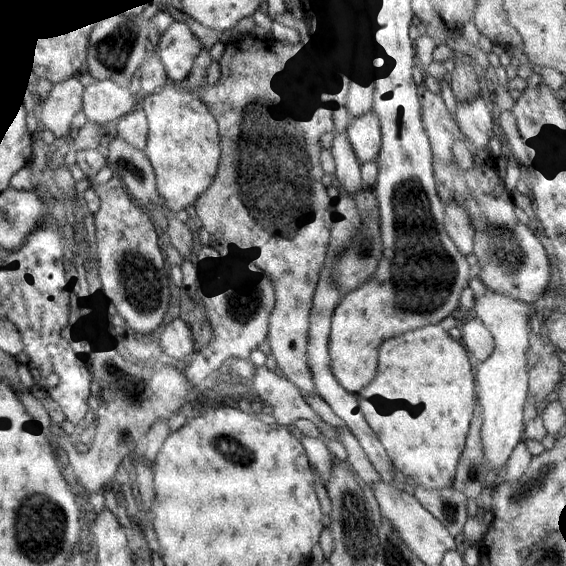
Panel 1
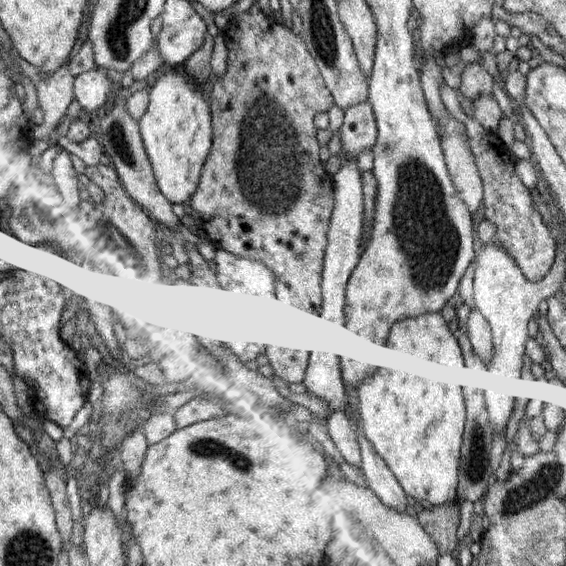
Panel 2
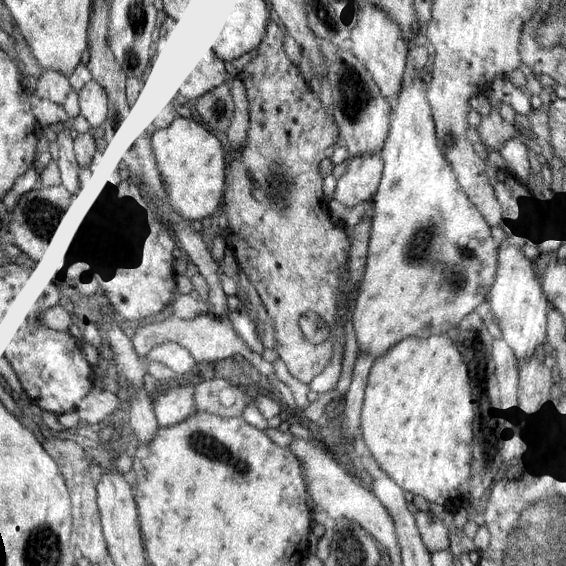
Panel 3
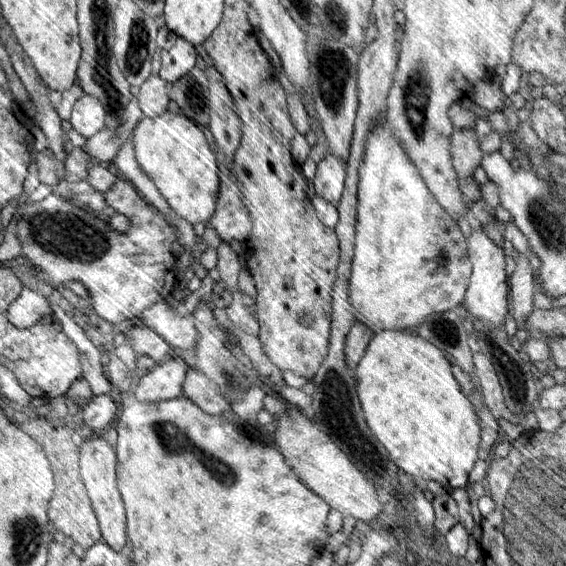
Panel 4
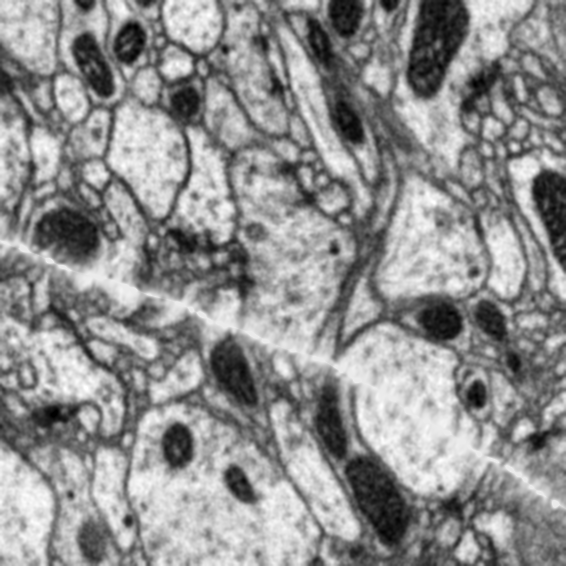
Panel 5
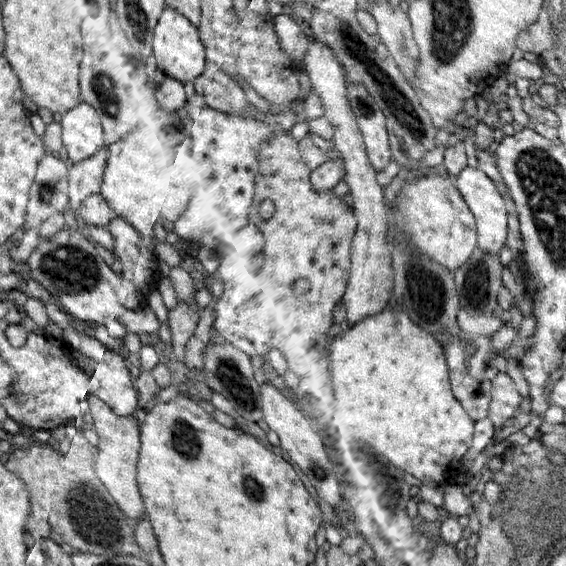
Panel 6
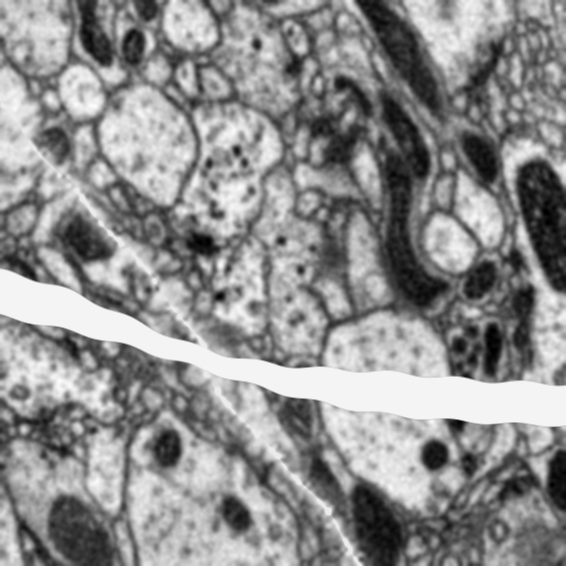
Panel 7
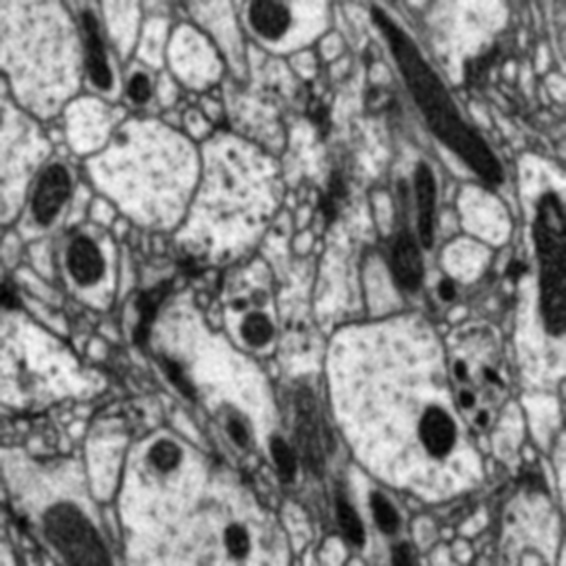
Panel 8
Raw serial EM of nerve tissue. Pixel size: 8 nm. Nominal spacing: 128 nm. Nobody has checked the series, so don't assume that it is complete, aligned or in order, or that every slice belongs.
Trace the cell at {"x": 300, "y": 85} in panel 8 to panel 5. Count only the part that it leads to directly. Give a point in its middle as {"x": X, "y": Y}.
{"x": 242, "y": 55}

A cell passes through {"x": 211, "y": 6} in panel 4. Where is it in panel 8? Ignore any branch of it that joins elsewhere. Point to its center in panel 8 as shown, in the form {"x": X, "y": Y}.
{"x": 194, "y": 61}

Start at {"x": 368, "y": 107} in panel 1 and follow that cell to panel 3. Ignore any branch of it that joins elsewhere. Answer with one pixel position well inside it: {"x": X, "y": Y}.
{"x": 377, "y": 40}

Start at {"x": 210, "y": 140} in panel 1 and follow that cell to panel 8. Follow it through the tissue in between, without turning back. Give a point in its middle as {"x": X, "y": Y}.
{"x": 149, "y": 171}

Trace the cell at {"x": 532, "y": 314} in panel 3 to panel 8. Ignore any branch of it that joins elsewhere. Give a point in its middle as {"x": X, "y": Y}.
{"x": 483, "y": 215}

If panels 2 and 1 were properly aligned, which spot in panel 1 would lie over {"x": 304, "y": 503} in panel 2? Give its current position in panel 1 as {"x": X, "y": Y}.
{"x": 299, "y": 493}

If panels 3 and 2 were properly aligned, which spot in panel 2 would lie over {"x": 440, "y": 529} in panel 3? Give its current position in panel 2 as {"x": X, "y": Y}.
{"x": 443, "y": 533}

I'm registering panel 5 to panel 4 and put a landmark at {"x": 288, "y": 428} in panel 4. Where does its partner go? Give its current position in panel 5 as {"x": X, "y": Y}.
{"x": 288, "y": 432}

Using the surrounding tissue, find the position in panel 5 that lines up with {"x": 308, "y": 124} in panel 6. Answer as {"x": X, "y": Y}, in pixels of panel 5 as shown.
{"x": 301, "y": 156}

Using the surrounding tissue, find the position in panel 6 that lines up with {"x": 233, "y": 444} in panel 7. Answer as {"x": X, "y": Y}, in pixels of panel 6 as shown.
{"x": 243, "y": 431}

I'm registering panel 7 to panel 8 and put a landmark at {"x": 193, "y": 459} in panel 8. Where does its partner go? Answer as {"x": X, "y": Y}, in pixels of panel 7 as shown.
{"x": 193, "y": 449}

